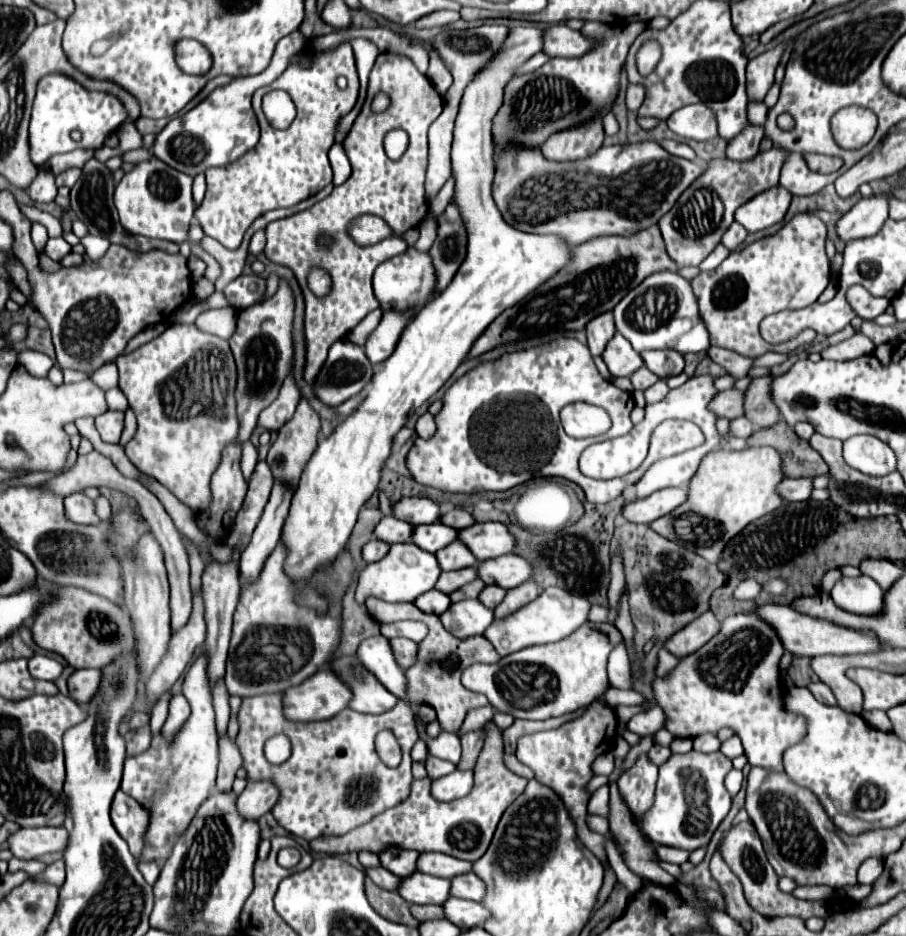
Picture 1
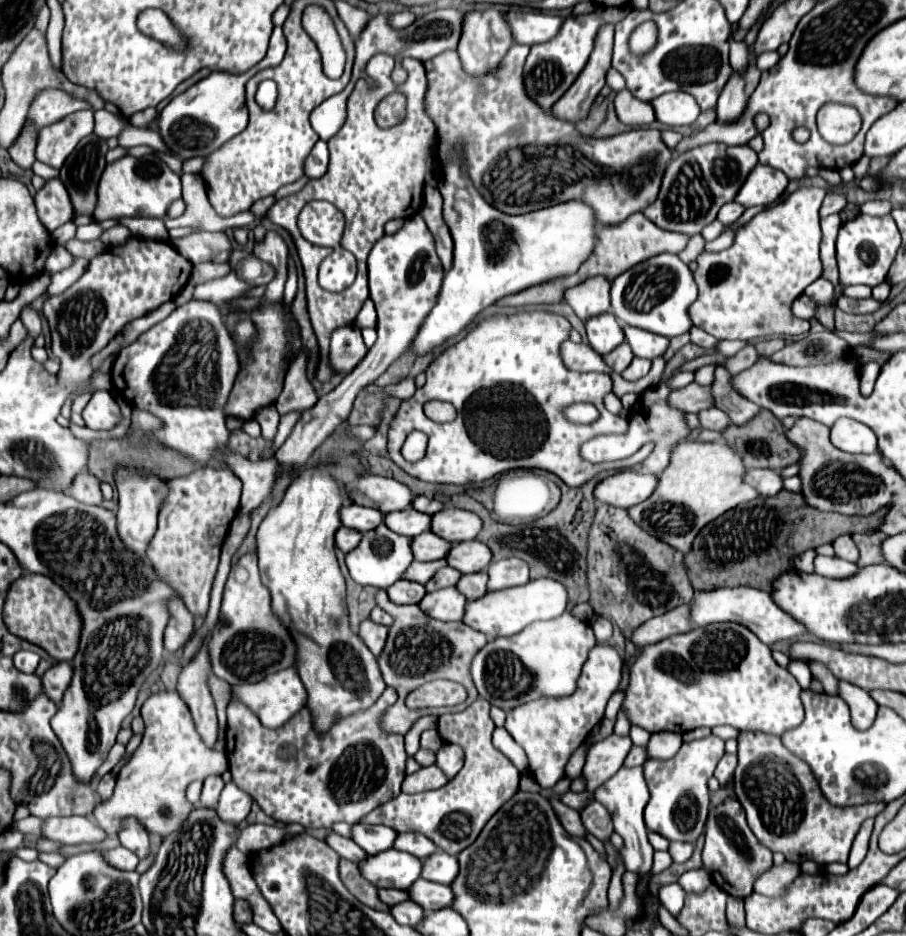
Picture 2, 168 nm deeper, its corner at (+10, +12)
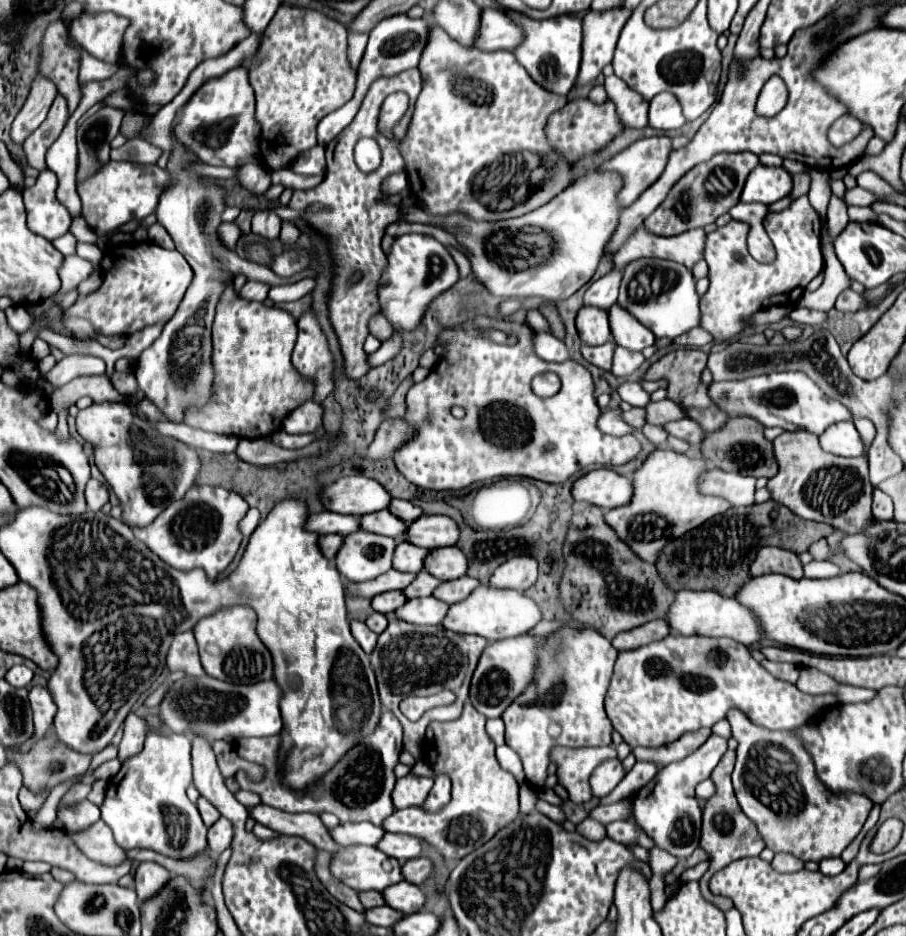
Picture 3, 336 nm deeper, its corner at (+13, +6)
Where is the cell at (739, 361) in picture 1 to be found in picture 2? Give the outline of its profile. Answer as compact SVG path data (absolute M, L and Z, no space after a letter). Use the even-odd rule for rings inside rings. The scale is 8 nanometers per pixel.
M696 326L690 328L690 336L692 336L692 342L694 342L694 344L698 344L698 346L702 346L702 348L706 348L706 350L714 350L714 348L718 346L718 340L716 340L714 336L702 332L702 330L696 328Z

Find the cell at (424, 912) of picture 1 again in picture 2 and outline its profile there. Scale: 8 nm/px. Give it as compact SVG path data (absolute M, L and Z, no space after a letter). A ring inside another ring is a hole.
M378 890L378 896L382 902L386 902L388 906L396 906L400 902L410 900L410 894L406 890Z

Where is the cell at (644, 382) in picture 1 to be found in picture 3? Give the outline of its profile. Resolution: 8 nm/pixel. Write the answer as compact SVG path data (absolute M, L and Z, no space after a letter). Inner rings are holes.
M607 342L607 344L601 344L601 346L581 346L581 354L587 362L603 368L603 370L611 370L611 360L613 360L613 348L615 348L615 342Z

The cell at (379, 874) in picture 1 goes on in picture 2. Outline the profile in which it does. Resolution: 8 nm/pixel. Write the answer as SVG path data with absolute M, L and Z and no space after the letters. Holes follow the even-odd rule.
M330 834L330 836L326 838L326 842L328 842L328 846L332 846L342 858L352 860L352 862L356 862L356 864L364 862L366 856L368 856L368 854L366 854L354 840L350 840L350 838L342 838L342 836L338 836L338 834Z

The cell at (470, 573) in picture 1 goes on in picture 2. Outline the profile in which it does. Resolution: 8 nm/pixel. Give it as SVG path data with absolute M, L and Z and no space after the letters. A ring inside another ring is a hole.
M434 560L434 562L412 562L410 568L406 570L404 578L426 584L440 568L444 568L448 562L446 560Z

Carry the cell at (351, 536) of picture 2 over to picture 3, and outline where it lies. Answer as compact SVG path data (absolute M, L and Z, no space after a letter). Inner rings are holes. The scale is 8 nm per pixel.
M327 534L327 536L319 536L319 550L323 552L323 556L327 556L329 560L335 558L337 550L341 548L343 538L337 534Z

